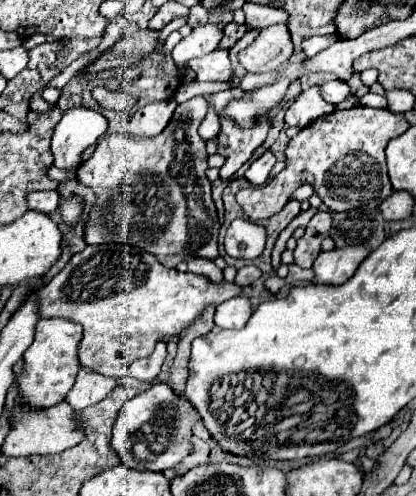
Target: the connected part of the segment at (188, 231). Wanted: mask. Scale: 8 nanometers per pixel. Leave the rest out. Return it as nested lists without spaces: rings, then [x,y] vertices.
[[[196,95],[186,103],[180,103],[166,125],[166,129],[150,139],[130,137],[126,134],[110,134],[99,139],[94,155],[80,163],[76,169],[76,179],[96,193],[96,205],[90,211],[86,223],[86,243],[120,243],[132,241],[134,245],[152,251],[162,261],[172,255],[200,255],[206,259],[218,257],[218,223],[210,221],[210,213],[216,213],[214,201],[210,197],[210,181],[206,177],[208,153],[206,143],[198,135],[198,127],[206,115],[208,103],[204,97]]]

